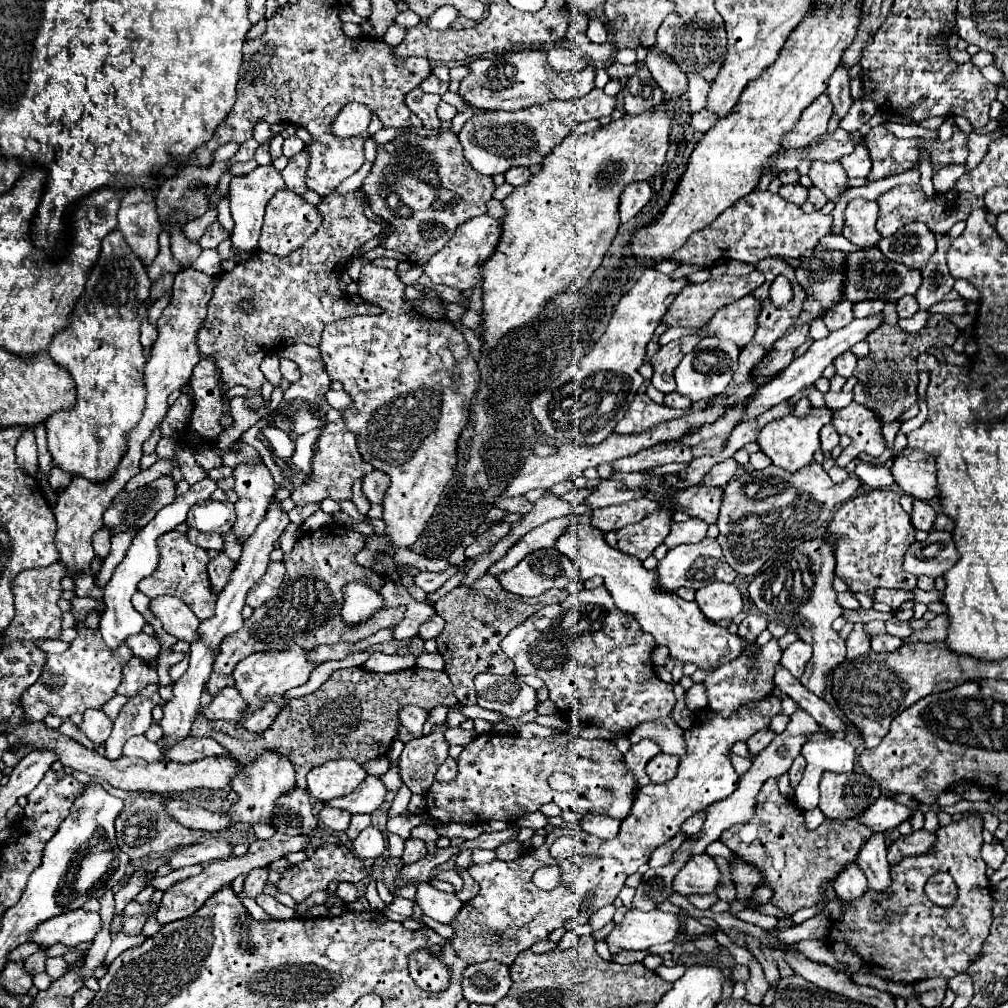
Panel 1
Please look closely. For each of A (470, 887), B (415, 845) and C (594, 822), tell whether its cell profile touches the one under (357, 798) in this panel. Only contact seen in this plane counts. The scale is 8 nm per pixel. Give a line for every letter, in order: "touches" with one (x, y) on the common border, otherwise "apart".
A: apart
B: apart
C: apart

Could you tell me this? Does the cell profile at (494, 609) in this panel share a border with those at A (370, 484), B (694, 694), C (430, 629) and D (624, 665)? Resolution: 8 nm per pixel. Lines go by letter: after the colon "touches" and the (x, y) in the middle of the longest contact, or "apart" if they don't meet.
A: apart
B: apart
C: touches (443, 625)
D: touches (508, 633)

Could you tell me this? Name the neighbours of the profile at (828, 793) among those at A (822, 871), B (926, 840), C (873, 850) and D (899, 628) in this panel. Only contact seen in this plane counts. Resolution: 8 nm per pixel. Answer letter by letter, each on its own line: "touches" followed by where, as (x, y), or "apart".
A: touches (839, 818)
B: apart
C: apart
D: apart

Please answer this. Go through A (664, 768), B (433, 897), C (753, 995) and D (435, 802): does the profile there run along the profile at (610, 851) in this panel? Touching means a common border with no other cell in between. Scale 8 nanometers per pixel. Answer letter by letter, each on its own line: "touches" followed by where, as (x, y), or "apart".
A: touches (668, 779)
B: touches (456, 914)
C: apart
D: touches (630, 806)

